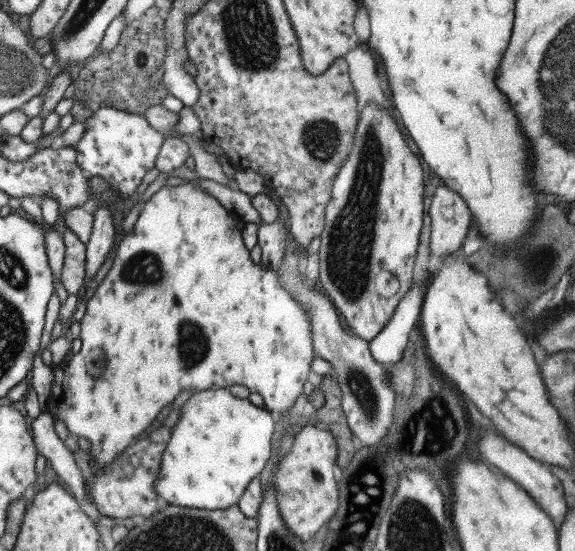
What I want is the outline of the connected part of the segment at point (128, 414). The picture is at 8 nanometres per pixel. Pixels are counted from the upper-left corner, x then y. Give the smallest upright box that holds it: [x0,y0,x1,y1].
[47,182,316,474]

